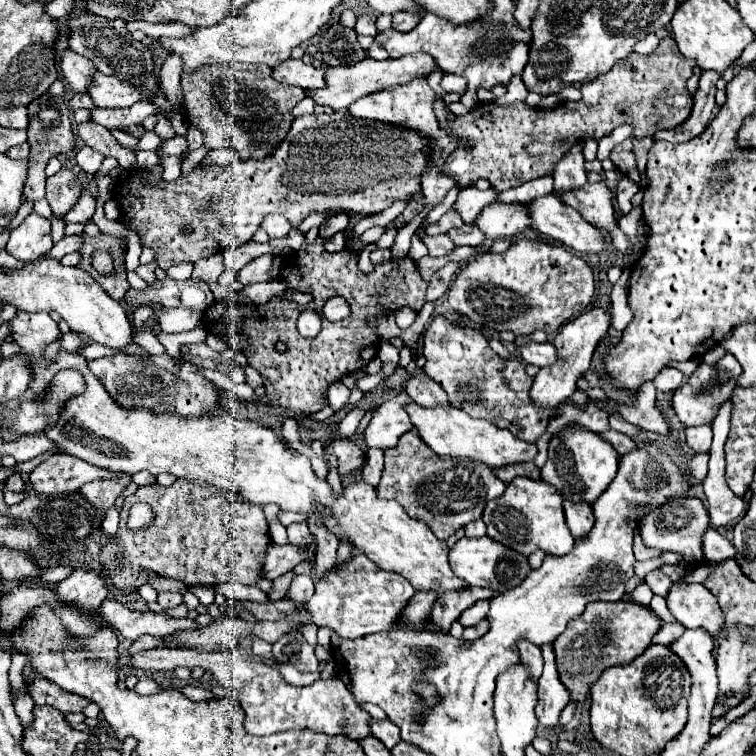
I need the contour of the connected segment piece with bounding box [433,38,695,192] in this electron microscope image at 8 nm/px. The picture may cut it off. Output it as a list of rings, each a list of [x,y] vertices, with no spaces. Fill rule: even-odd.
[[[667,38],[661,40],[657,50],[651,54],[629,54],[625,60],[617,62],[605,76],[597,76],[597,80],[581,84],[583,98],[577,102],[559,102],[555,108],[529,108],[525,102],[515,102],[509,106],[499,106],[495,102],[477,102],[473,110],[469,110],[461,118],[451,118],[445,102],[441,98],[435,98],[433,110],[439,120],[439,126],[457,140],[457,148],[445,158],[443,172],[453,178],[461,186],[469,186],[479,178],[485,178],[491,182],[491,186],[497,192],[521,186],[523,182],[529,182],[533,178],[551,176],[555,164],[571,150],[575,144],[585,144],[589,138],[601,140],[603,136],[611,134],[617,126],[623,122],[633,126],[633,136],[653,136],[657,130],[667,130],[679,126],[691,112],[693,100],[691,94],[685,88],[685,82],[693,74],[695,62],[681,56],[675,40]],[[467,140],[473,142],[471,148],[467,148]]]

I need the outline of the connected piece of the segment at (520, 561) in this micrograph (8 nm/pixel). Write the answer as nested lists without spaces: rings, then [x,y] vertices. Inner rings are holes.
[[[483,536],[483,538],[461,538],[451,548],[449,560],[453,564],[453,572],[459,578],[463,578],[469,586],[489,588],[493,592],[507,592],[509,588],[515,588],[517,584],[521,584],[525,580],[525,576],[531,570],[529,560],[523,554],[503,546],[501,542],[491,540],[489,536]]]

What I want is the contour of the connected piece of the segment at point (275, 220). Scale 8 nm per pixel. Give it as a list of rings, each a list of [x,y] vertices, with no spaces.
[[[267,216],[261,228],[265,230],[270,239],[281,238],[291,230],[289,220],[285,220],[285,216]]]

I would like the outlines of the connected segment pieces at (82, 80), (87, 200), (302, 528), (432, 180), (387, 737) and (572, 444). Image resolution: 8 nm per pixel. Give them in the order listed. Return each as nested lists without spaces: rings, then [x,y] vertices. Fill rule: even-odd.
[[[65,50],[59,64],[63,78],[75,92],[89,92],[93,84],[93,76],[97,74],[97,68],[93,62],[85,60],[85,56],[75,54],[73,50]]]
[[[87,189],[81,191],[78,205],[70,210],[64,217],[66,223],[86,223],[91,219],[96,207],[96,199]]]
[[[305,522],[291,524],[287,528],[287,534],[289,534],[289,542],[293,546],[299,546],[299,548],[307,548],[311,544],[311,540],[313,540],[313,536],[311,536],[311,532],[309,532],[309,528],[307,528]]]
[[[425,172],[425,180],[423,180],[423,200],[425,200],[425,204],[439,206],[453,186],[455,184],[451,184],[451,180],[447,176],[441,176],[439,172]]]
[[[371,720],[369,724],[371,724],[371,728],[373,728],[373,736],[379,738],[389,750],[391,750],[395,744],[399,744],[401,734],[399,734],[399,728],[397,728],[395,724],[391,724],[391,722],[387,722],[387,720],[383,720],[383,722]]]
[[[565,426],[559,436],[551,438],[551,450],[553,452],[545,466],[541,468],[541,480],[545,484],[555,486],[565,500],[571,502],[589,502],[593,504],[609,486],[609,482],[615,478],[619,470],[619,454],[615,448],[611,448],[605,438],[601,438],[597,432],[591,432],[587,428],[579,426]]]

